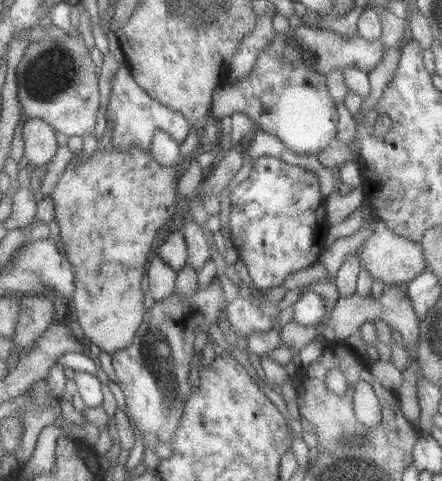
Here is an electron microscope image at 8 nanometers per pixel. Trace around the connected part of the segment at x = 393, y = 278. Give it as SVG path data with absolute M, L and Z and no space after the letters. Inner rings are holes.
M378 219L373 233L363 242L356 254L359 259L360 268L369 270L369 275L374 280L382 281L387 286L405 284L415 276L418 276L419 273L426 271L422 245L393 233L392 229L385 227L381 220Z

